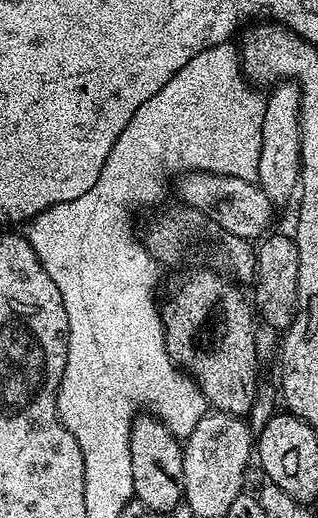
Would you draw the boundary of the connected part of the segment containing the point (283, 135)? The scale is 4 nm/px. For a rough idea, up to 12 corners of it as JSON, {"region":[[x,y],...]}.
{"region":[[302,87],[265,98],[257,184],[275,203],[302,176]]}

